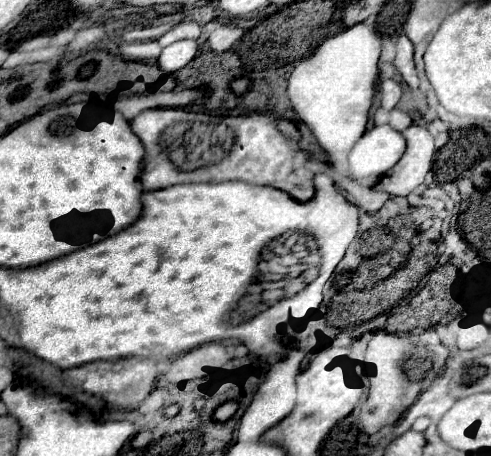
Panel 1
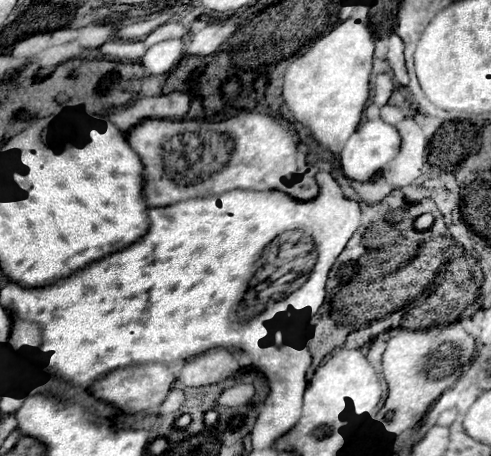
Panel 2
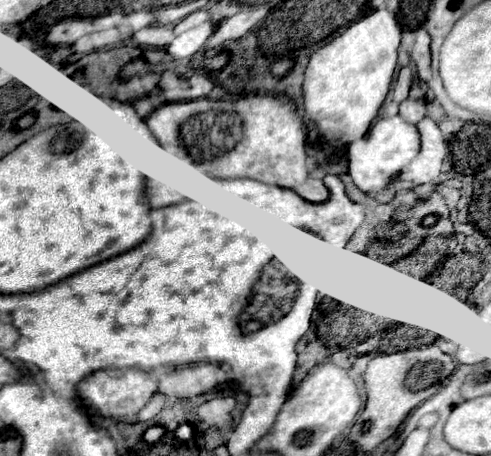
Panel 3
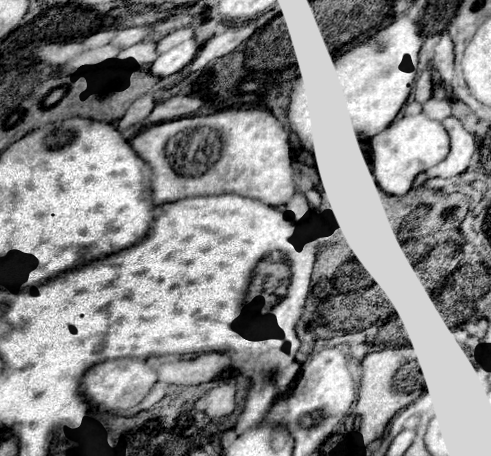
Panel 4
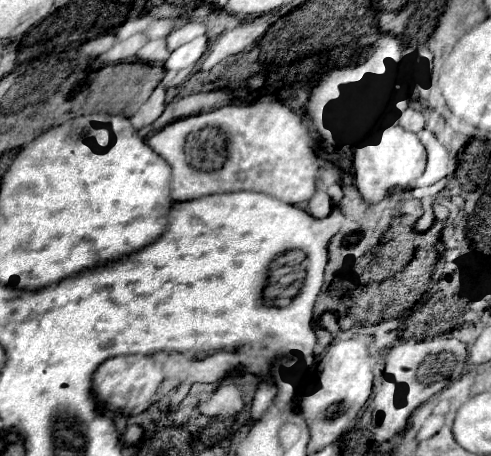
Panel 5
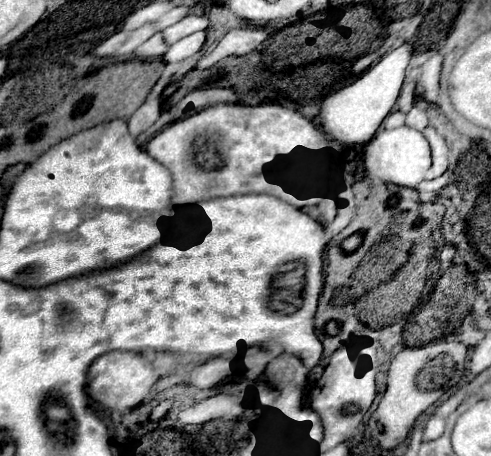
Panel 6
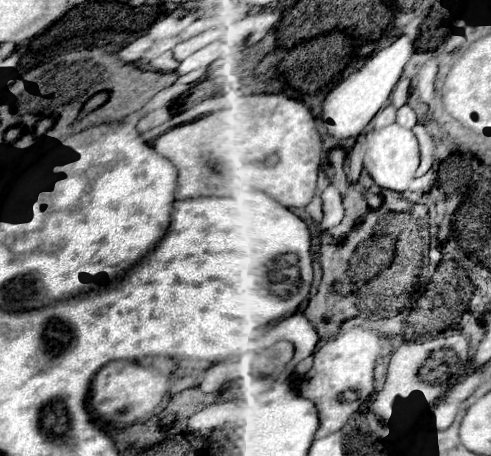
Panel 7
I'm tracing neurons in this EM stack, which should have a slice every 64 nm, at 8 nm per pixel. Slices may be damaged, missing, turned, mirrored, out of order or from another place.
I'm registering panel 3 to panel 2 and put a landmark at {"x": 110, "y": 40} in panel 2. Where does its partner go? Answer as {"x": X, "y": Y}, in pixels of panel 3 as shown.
{"x": 136, "y": 28}

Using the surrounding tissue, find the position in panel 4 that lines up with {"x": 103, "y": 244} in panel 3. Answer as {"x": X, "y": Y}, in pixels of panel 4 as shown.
{"x": 97, "y": 236}

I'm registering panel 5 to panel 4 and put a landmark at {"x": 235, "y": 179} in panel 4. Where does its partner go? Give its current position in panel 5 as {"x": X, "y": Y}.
{"x": 248, "y": 174}

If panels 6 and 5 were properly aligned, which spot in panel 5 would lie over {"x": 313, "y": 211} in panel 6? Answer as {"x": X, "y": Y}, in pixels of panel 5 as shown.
{"x": 306, "y": 210}

